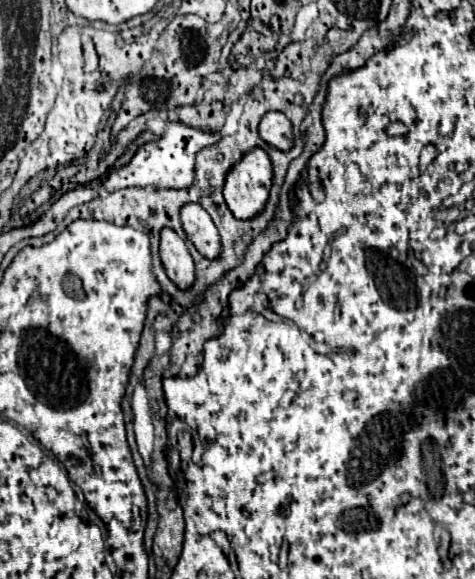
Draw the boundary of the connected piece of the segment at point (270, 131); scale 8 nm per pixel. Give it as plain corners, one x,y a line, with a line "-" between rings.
268,112
262,118
258,130
260,130
260,138
266,144
270,144
270,146
274,146
274,148
278,148
282,152
286,152
286,150
290,150
294,146
292,122
282,112

